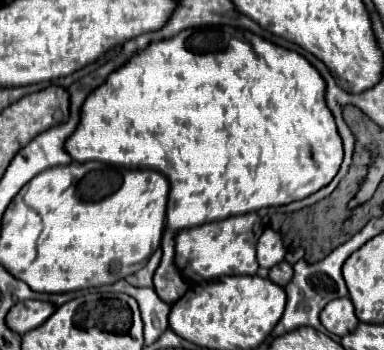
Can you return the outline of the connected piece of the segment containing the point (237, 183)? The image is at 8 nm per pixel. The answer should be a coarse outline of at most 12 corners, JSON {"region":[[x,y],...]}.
{"region":[[232,26],[152,42],[64,150],[170,182],[178,230],[330,184],[342,138],[298,52]]}

